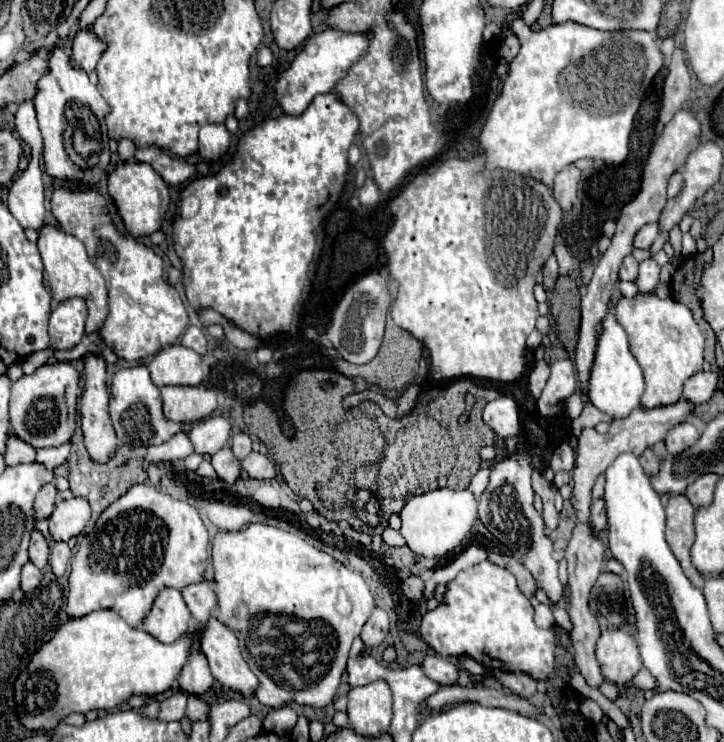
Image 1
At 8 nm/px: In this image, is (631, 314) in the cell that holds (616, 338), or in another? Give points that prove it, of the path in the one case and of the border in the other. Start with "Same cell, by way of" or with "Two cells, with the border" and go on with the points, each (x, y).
Two cells, with the border (611, 311), (618, 324), (626, 331), (630, 350), (638, 364), (642, 367), (646, 381), (646, 389), (641, 399), (643, 407)

